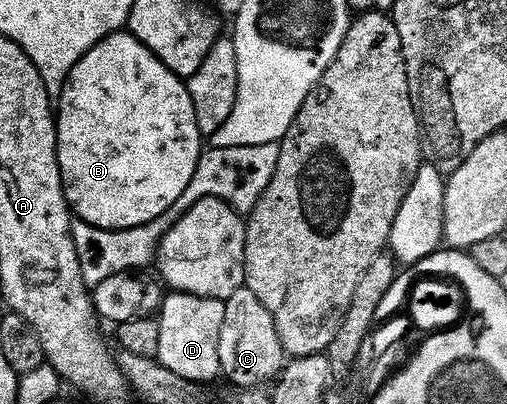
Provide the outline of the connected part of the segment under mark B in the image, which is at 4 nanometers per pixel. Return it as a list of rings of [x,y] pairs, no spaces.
[[[128,30],[112,32],[103,37],[95,46],[91,46],[71,66],[65,75],[65,82],[61,86],[61,95],[55,100],[55,119],[57,121],[57,161],[61,171],[61,181],[65,191],[65,201],[69,204],[72,215],[88,224],[100,228],[130,228],[151,222],[159,214],[163,214],[187,190],[187,182],[191,182],[191,174],[195,174],[195,166],[199,162],[203,151],[203,137],[199,126],[195,122],[195,106],[191,102],[186,81],[176,76],[170,68],[143,42],[139,42]]]

